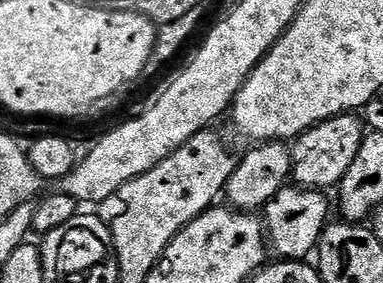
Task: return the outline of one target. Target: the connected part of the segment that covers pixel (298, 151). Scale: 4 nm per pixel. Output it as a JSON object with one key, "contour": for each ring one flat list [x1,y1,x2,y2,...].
{"contour":[[354,112,338,114,305,130,292,142,290,169,293,181,299,186,323,192,329,191,329,186,337,187,348,168,352,168,352,160,356,160,356,152,360,152,363,137,363,119]]}

